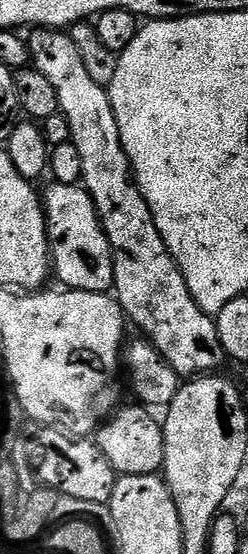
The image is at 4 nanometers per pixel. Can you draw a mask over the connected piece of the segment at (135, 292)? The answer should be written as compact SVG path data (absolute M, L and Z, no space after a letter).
M36 28L29 33L30 59L33 67L37 68L52 86L56 86L58 111L65 118L70 127L70 143L76 146L80 153L82 166L81 183L86 193L98 211L104 234L114 251L114 287L113 295L125 312L127 321L139 328L141 335L153 344L156 351L161 354L176 370L179 377L197 378L207 374L214 374L224 364L220 338L216 334L214 317L206 316L200 306L192 298L188 286L184 282L181 270L176 266L168 246L164 246L164 238L160 238L160 230L156 230L156 222L152 218L152 210L148 210L148 202L144 202L144 194L140 194L138 184L134 181L134 174L130 171L130 159L120 142L120 126L116 126L116 114L112 110L110 93L94 81L78 44L72 37L66 36L65 31L52 28Z

